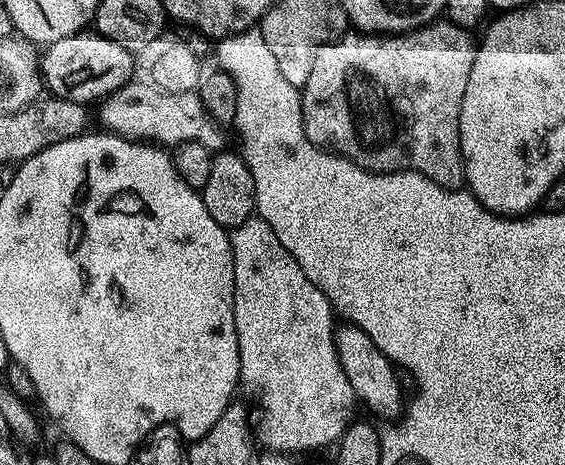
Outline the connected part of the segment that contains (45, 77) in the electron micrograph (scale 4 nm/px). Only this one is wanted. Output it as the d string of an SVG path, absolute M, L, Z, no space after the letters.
M81 31L66 39L58 39L47 46L43 53L38 61L43 84L51 96L61 97L67 101L99 102L101 99L111 97L134 77L133 50L114 43L95 31Z

